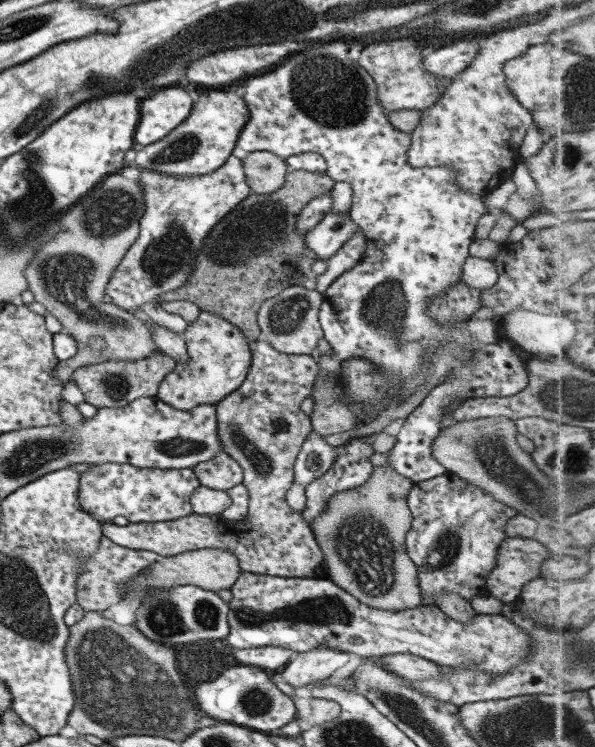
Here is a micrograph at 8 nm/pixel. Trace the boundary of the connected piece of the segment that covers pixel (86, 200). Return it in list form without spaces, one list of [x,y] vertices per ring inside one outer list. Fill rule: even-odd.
[[[121,172],[108,175],[100,181],[91,191],[88,191],[80,200],[73,205],[74,208],[62,216],[61,231],[42,244],[40,250],[34,252],[28,267],[24,270],[30,291],[34,294],[36,302],[43,304],[48,313],[62,322],[68,320],[64,316],[66,312],[66,300],[102,300],[105,296],[108,282],[111,280],[112,272],[122,262],[124,254],[139,235],[139,222],[144,216],[146,205],[141,182],[130,180],[121,175]]]

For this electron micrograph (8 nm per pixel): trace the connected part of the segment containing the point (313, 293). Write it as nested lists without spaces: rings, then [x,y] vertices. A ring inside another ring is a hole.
[[[291,285],[277,296],[267,298],[260,305],[257,313],[257,324],[262,337],[276,350],[284,354],[310,355],[324,337],[319,324],[319,312],[323,301],[322,293],[317,290],[306,290],[302,286]]]

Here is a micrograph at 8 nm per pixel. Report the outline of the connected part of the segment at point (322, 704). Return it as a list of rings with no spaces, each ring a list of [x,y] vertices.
[[[296,695],[292,696],[297,716],[301,723],[301,730],[306,731],[313,724],[319,724],[324,721],[332,720],[341,713],[341,708],[334,700],[320,698],[302,698]]]

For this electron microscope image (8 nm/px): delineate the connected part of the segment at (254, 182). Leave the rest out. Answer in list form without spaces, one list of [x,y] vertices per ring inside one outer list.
[[[259,151],[248,153],[241,161],[252,193],[270,194],[285,183],[288,165],[281,156]]]

